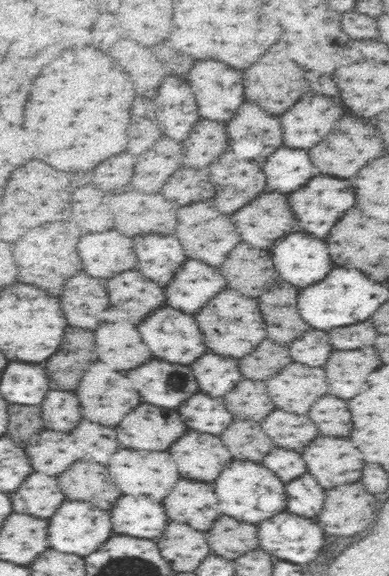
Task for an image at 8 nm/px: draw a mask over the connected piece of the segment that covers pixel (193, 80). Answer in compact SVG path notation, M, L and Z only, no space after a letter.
M198 60L188 82L196 94L198 110L208 120L232 120L238 106L244 102L242 76L218 60Z

